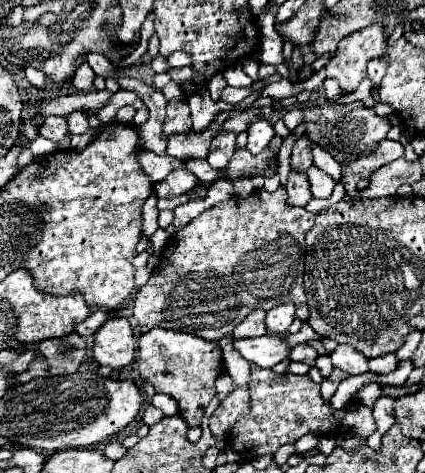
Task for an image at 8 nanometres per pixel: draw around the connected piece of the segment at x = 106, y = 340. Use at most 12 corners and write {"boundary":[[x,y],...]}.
{"boundary":[[110,318],[94,338],[94,360],[112,370],[134,360],[126,318]]}

